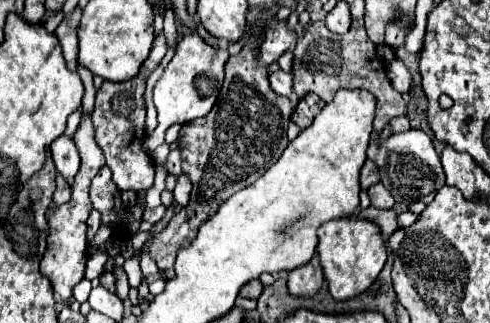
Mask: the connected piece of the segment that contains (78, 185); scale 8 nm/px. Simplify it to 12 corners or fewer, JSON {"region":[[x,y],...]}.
{"region":[[91,116],[73,142],[81,168],[71,200],[49,216],[41,274],[63,302],[83,280],[89,184],[105,164]]}

